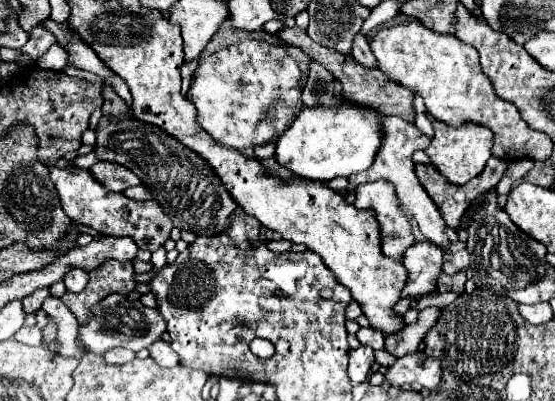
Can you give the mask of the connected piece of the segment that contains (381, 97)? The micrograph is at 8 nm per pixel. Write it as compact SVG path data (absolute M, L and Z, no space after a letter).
M285 27L277 33L277 37L281 41L285 41L287 45L295 45L299 49L303 49L313 61L321 63L341 85L343 85L343 97L345 99L353 99L357 103L365 103L365 107L377 107L379 111L385 111L385 115L399 115L399 117L405 117L405 119L413 119L415 117L415 111L413 111L413 93L391 81L389 75L385 75L379 67L363 67L361 63L357 63L351 55L343 55L343 53L337 53L333 49L327 49L319 43L315 43L305 29L299 29L299 27Z

